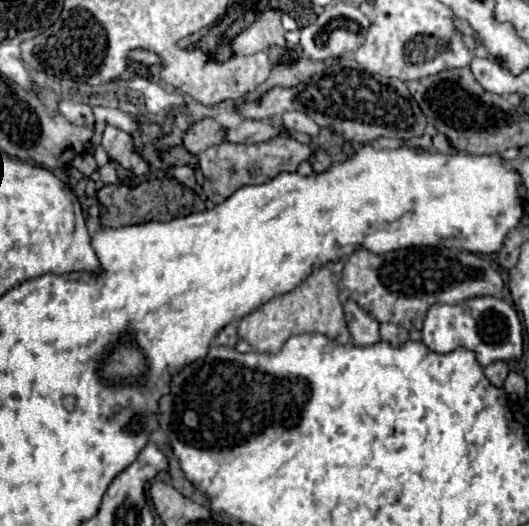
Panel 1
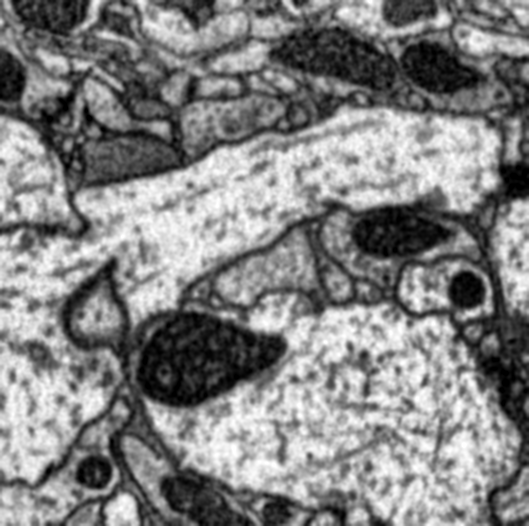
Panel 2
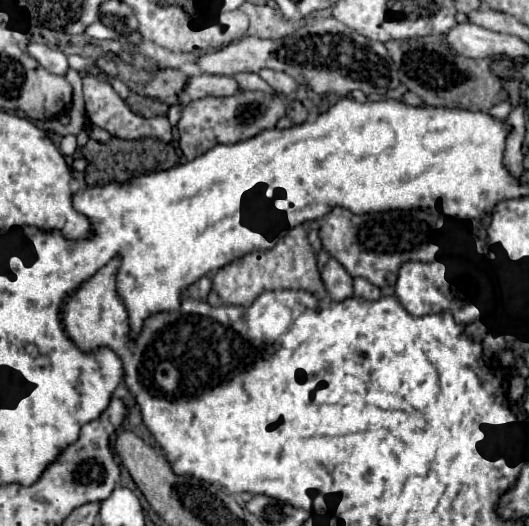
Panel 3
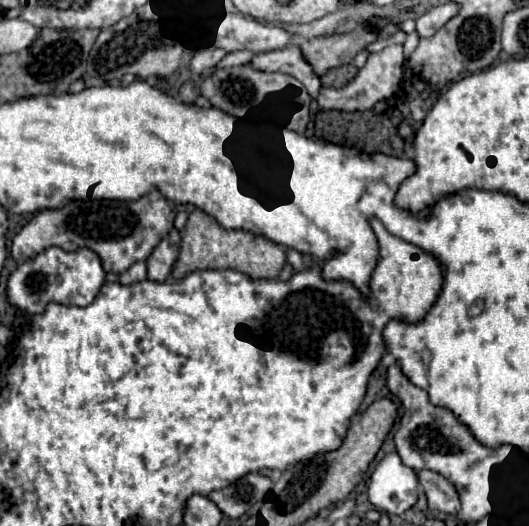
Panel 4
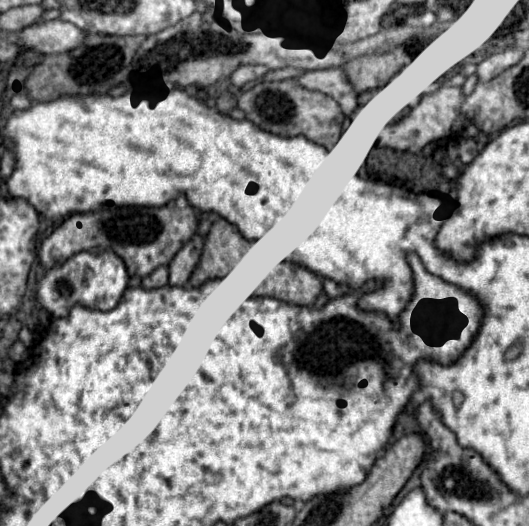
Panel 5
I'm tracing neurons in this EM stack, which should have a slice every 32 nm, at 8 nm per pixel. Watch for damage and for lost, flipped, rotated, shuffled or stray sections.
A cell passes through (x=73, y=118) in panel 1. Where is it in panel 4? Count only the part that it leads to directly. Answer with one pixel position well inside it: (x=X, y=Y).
(x=429, y=24)

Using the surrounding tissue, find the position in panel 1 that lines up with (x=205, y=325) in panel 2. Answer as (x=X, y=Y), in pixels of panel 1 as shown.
(x=231, y=369)

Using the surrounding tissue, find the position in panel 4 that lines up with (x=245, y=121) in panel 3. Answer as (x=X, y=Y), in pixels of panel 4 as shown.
(x=241, y=99)

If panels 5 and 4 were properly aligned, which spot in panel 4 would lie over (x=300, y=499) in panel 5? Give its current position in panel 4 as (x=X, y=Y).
(x=278, y=469)

